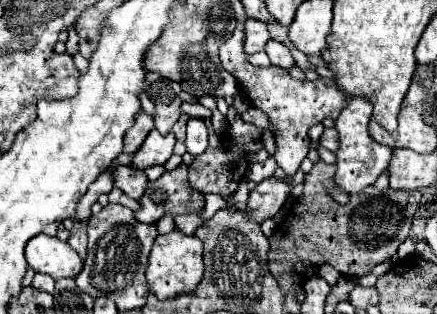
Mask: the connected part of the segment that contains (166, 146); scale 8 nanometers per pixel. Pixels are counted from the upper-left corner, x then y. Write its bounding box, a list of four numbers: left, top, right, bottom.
[131,130,175,170]

